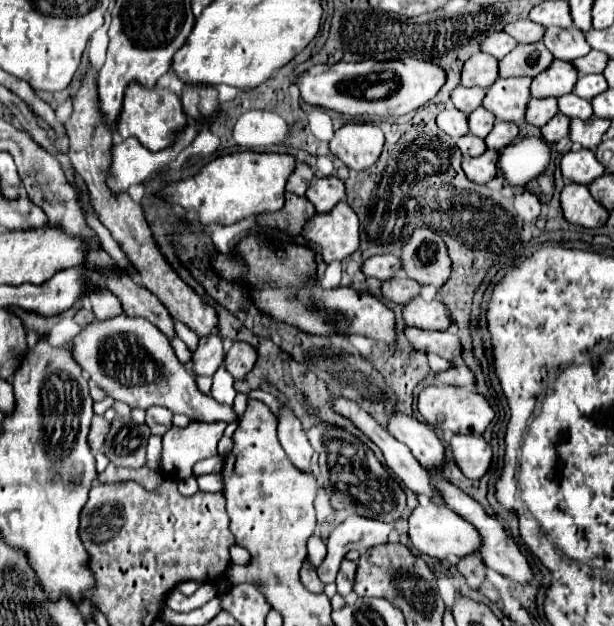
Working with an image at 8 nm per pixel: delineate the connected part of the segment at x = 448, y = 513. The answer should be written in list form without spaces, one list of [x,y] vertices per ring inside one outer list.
[[[418,505],[412,511],[412,515],[410,515],[410,539],[412,539],[412,545],[422,555],[430,555],[434,559],[448,559],[452,563],[456,563],[458,559],[462,559],[466,555],[476,553],[482,545],[482,537],[472,523],[468,523],[464,517],[460,517],[450,507],[440,507],[440,505],[428,505],[428,507]]]

